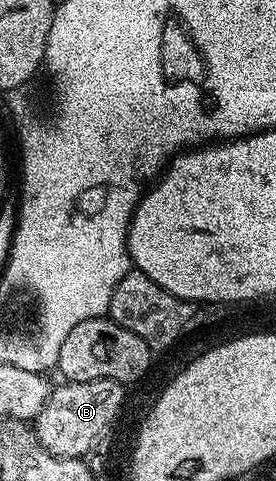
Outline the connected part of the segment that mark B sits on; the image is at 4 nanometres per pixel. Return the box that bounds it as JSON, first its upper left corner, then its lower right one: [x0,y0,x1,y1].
[35,380,126,458]

